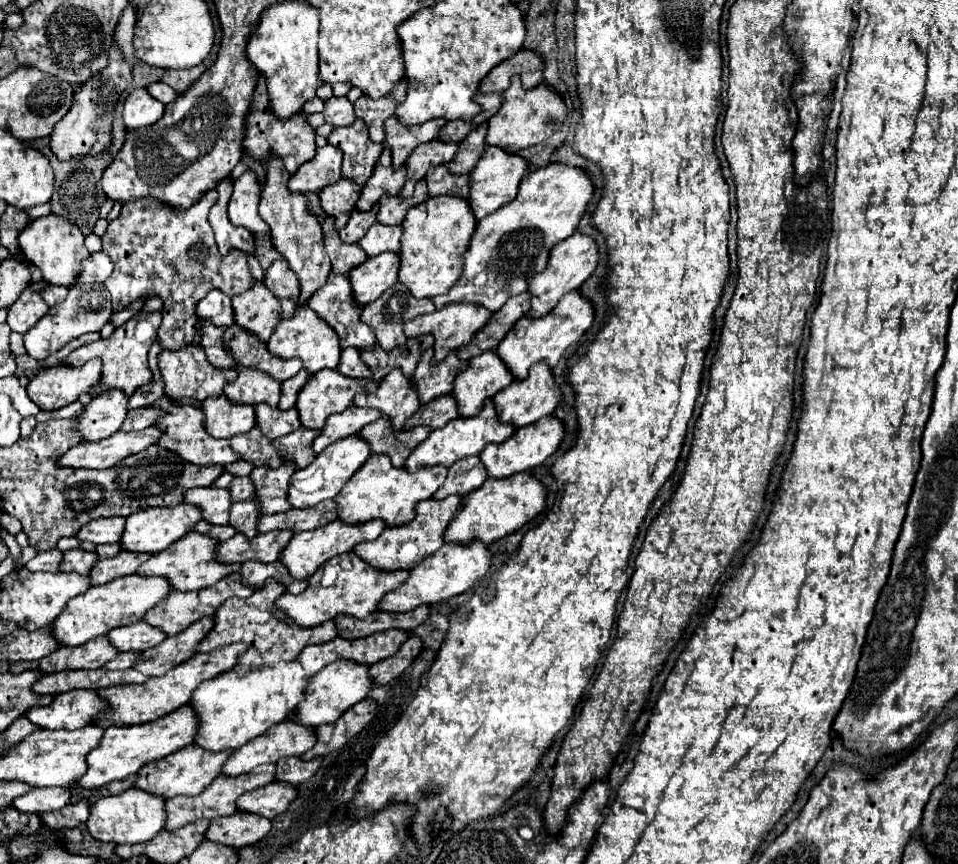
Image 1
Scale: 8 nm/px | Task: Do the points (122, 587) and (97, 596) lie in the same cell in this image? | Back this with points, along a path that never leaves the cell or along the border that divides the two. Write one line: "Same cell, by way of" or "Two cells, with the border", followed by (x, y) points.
Same cell, by way of (108, 594)

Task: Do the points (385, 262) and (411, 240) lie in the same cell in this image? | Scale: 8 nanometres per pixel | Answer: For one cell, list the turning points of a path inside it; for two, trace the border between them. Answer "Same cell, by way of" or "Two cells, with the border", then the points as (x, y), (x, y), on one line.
Two cells, with the border (397, 282), (397, 274), (400, 272), (401, 263), (399, 253)

